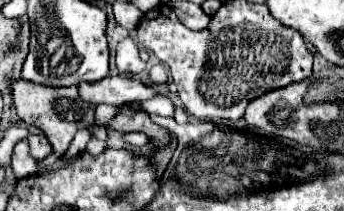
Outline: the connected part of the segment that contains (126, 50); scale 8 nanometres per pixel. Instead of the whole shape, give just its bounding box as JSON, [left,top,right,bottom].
[117,37,145,75]

